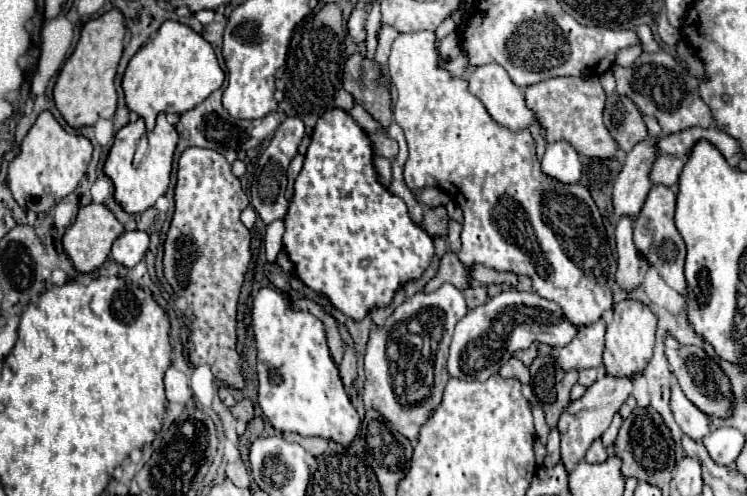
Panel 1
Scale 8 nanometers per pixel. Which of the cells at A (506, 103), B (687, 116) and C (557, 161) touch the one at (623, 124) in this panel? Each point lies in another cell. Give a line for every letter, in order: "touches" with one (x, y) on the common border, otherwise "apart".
A: apart
B: touches (629, 99)
C: apart

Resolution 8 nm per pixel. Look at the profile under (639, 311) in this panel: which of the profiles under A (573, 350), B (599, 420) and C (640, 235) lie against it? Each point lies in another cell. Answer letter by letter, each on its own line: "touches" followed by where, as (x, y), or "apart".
A: touches (604, 347)
B: touches (618, 376)
C: apart

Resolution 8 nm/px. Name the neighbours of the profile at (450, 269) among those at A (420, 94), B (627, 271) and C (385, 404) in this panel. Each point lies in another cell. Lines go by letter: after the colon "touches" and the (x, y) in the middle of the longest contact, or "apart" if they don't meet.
A: touches (461, 261)
B: apart
C: touches (441, 285)

